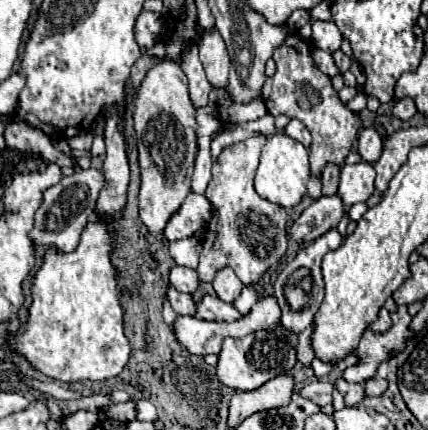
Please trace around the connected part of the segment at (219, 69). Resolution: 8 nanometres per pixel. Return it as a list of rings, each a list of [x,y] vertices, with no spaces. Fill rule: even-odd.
[[[217,27],[205,29],[203,37],[199,41],[199,59],[205,67],[207,79],[213,87],[227,87],[227,75],[229,75],[229,55],[225,41],[221,39],[221,33]]]

